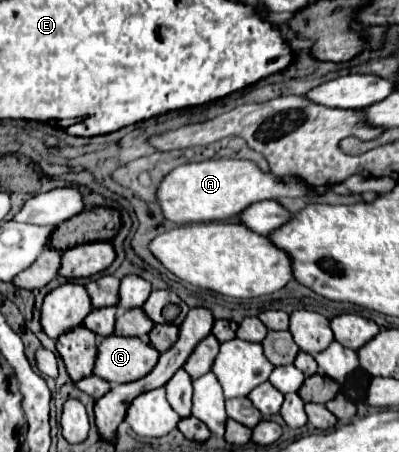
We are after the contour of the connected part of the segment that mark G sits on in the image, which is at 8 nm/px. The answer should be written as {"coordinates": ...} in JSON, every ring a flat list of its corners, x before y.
{"coordinates":[[106,337,98,347,94,373,108,383,130,383,148,375,160,353,136,337]]}

